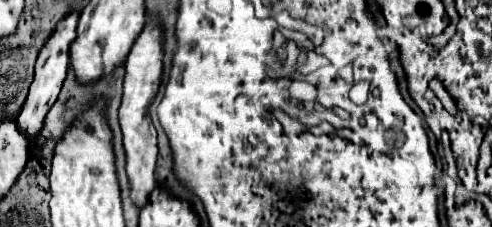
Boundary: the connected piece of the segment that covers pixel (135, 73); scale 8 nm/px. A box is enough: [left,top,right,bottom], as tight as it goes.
[119,20,163,210]

